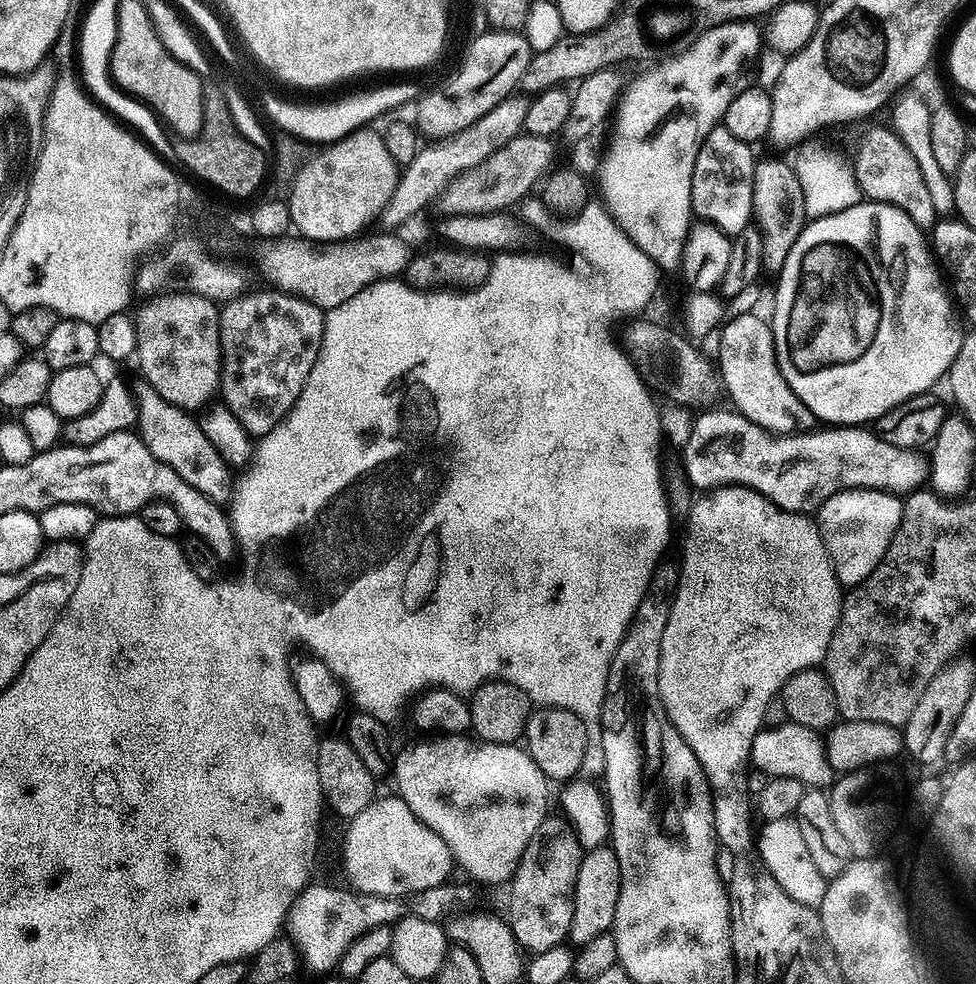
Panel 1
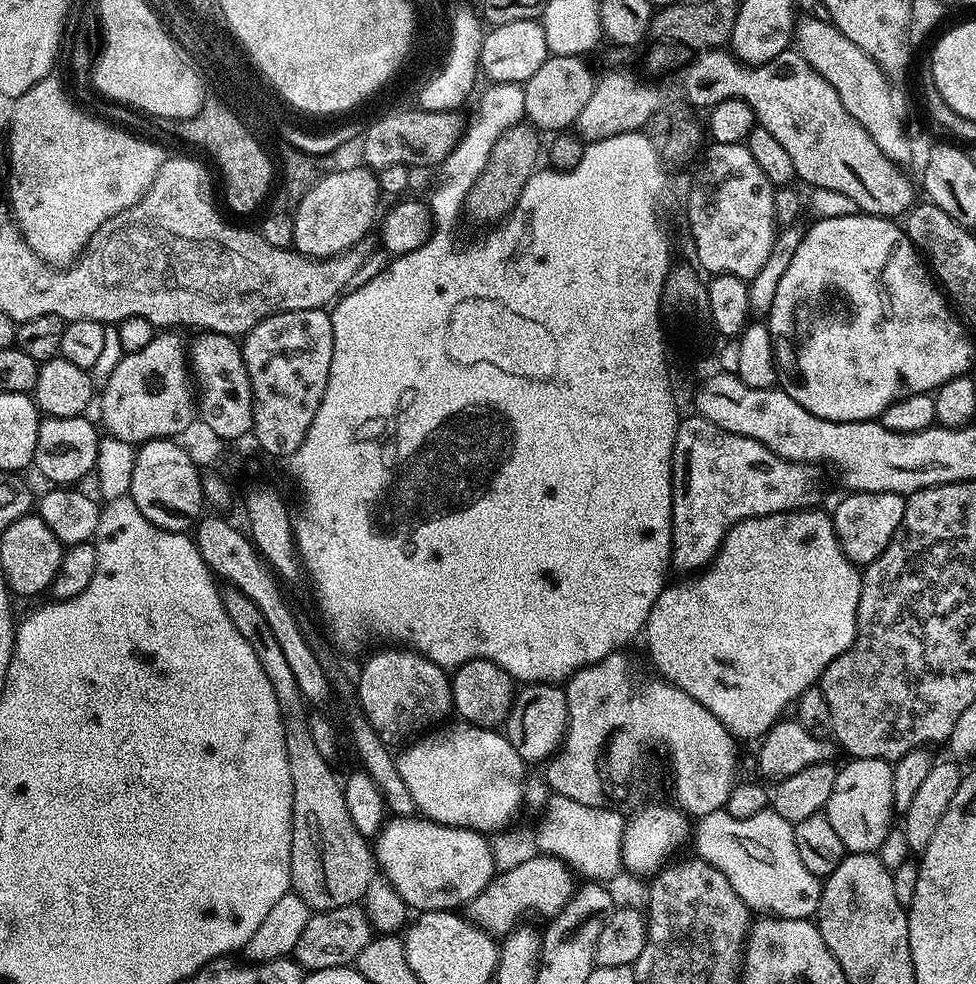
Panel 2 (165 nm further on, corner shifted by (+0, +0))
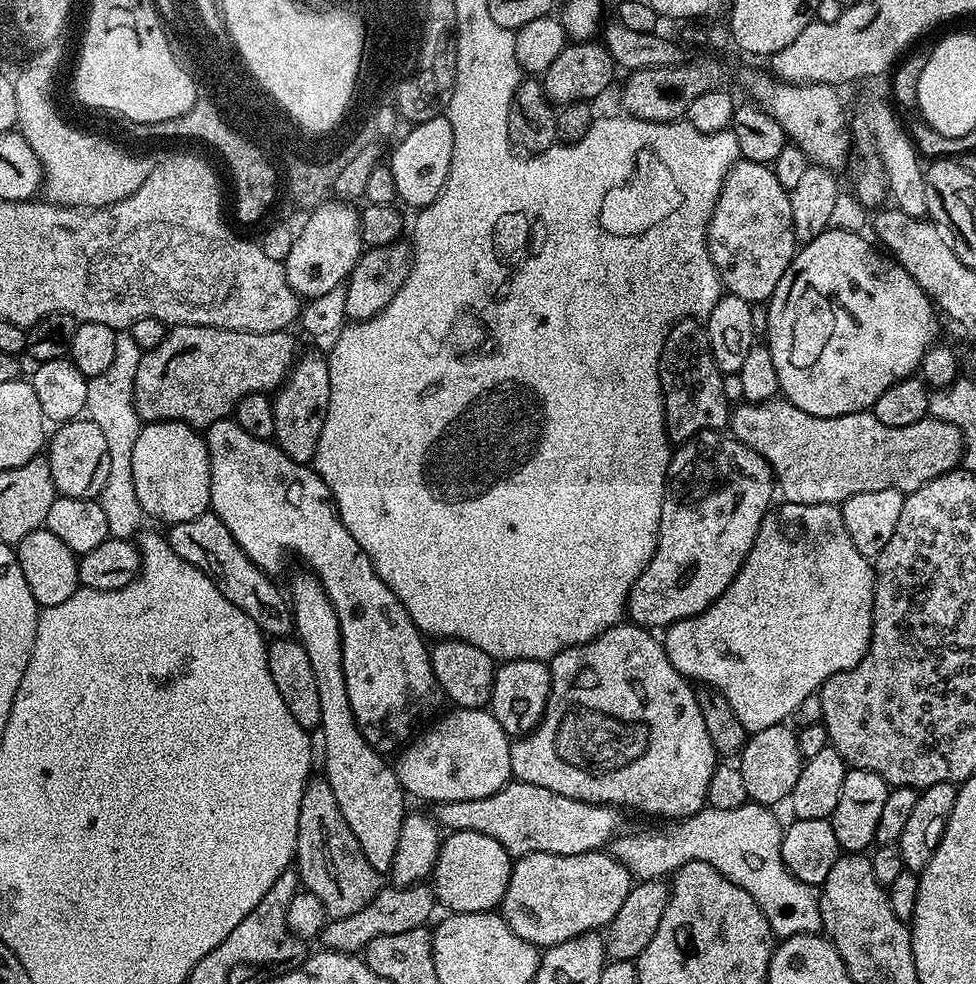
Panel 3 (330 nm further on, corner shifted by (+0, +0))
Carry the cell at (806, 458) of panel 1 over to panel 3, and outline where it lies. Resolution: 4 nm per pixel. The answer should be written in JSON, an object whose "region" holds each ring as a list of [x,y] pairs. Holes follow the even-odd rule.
{"region":[[[720,430],[714,432],[699,432],[694,438],[690,438],[686,443],[679,445],[673,451],[672,461],[668,463],[668,483],[664,485],[662,518],[658,526],[656,549],[650,558],[648,569],[634,581],[630,594],[628,595],[626,612],[633,624],[638,624],[640,627],[649,630],[657,630],[656,628],[664,630],[667,629],[669,624],[673,624],[679,620],[685,620],[691,616],[697,616],[698,613],[706,611],[728,589],[730,582],[734,582],[738,570],[746,562],[746,554],[750,554],[750,546],[754,546],[754,538],[758,534],[761,522],[764,521],[764,517],[768,515],[770,509],[773,507],[772,492],[774,496],[778,485],[772,475],[772,467],[757,452],[750,450],[731,435],[725,434],[723,436],[724,434]]]}

